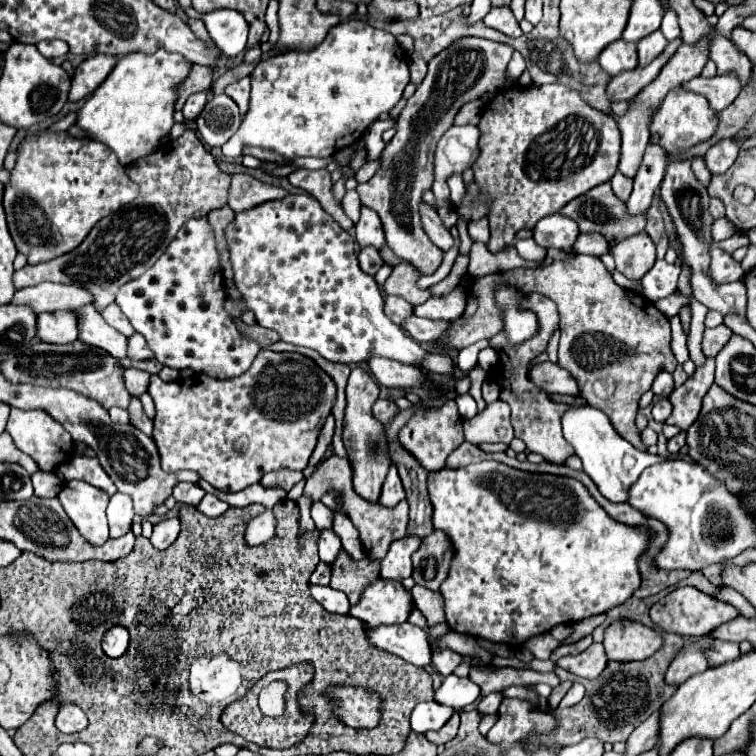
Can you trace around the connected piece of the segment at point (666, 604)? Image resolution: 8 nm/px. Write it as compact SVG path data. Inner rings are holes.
M680 587L676 591L672 591L666 597L662 597L658 603L654 603L650 609L650 617L660 629L664 629L668 633L678 633L682 637L698 637L702 633L710 633L716 627L720 627L724 621L732 621L738 615L740 613L732 605L720 603L714 597L700 593L694 587Z

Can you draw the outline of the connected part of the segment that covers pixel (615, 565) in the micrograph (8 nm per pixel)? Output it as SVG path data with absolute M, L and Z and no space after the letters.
M480 461L472 463L460 469L440 469L438 473L428 473L428 495L432 501L432 523L434 531L444 531L454 547L454 557L450 563L450 573L448 579L440 585L440 593L446 601L446 621L450 629L456 633L480 637L490 643L504 643L508 647L522 647L524 641L548 633L554 625L560 623L576 623L580 619L606 613L616 605L622 605L626 599L632 597L632 593L640 587L640 573L638 573L638 557L648 545L650 533L644 529L634 529L622 523L616 523L606 515L606 511L592 499L592 495L586 491L586 487L568 477L556 477L556 475L542 475L542 473L526 473L512 469L504 463L498 461Z

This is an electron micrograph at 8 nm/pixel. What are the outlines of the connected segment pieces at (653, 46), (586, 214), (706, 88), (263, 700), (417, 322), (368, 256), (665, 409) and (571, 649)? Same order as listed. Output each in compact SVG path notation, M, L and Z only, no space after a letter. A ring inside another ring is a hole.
M654 31L648 37L640 39L638 41L638 65L642 65L642 67L648 65L652 59L656 59L664 51L666 45L668 45L668 41L662 35L662 31Z
M602 183L602 185L594 187L594 189L590 189L588 193L584 193L582 197L572 199L568 205L564 205L564 209L560 209L560 215L570 217L572 221L576 221L576 223L578 223L578 229L580 229L582 233L594 231L594 233L602 233L602 235L608 237L608 239L614 237L614 239L618 239L618 241L626 239L628 235L634 235L634 233L642 231L644 225L646 225L646 217L644 217L644 215L640 215L640 217L630 217L630 215L626 213L626 205L612 193L610 183Z
M728 71L724 75L712 77L712 79L696 77L696 79L688 81L688 89L694 89L696 93L706 95L706 99L710 101L710 107L714 111L722 111L738 97L738 93L742 89L742 83L736 77L736 73Z
M273 681L265 687L258 697L258 704L261 711L271 717L278 717L284 713L284 694L287 691L287 684L283 681Z
M408 317L404 321L402 329L418 343L428 343L434 341L444 329L448 327L448 321L432 321L432 319L420 319L420 317Z
M364 247L364 249L360 249L360 253L358 253L358 263L360 263L360 269L364 271L364 273L368 273L368 275L376 275L376 271L382 267L382 257L380 257L380 253L374 249L374 247Z
M658 399L658 401L654 403L654 407L652 407L652 417L654 417L654 421L664 423L670 413L672 413L672 405L670 405L668 399Z
M592 634L587 635L586 637L580 639L579 641L563 645L556 648L550 656L550 659L556 663L558 659L566 655L576 655L584 650L586 650L593 643Z

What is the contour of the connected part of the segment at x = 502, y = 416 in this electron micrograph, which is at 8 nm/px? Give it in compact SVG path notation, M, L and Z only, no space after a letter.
M496 401L484 409L482 415L464 421L464 435L470 443L510 443L514 431L510 425L510 409L504 401Z

